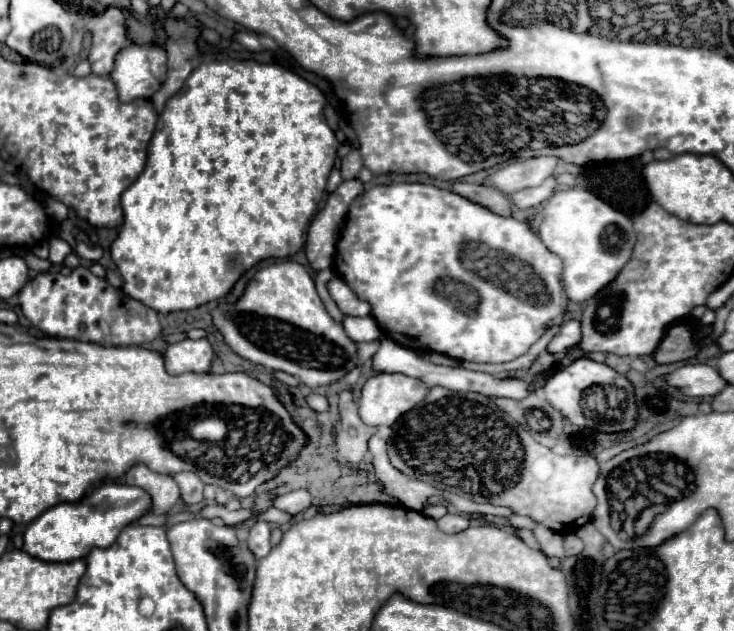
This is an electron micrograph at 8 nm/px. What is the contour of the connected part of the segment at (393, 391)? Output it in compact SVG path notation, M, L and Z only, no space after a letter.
M378 373L370 377L362 387L360 397L360 417L366 425L392 425L404 411L410 411L418 403L422 403L428 395L430 387L418 377L406 377L402 373Z

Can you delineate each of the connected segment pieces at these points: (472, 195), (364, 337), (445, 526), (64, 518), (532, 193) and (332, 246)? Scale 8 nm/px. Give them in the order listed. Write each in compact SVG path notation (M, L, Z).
M456 181L450 191L470 199L472 203L478 203L486 209L490 209L492 213L496 215L502 215L502 217L510 217L512 215L512 205L510 205L510 199L506 195L502 195L500 191L492 189L492 187L486 187L486 185L470 185L470 183L460 183Z
M344 317L344 331L346 335L360 343L360 341L374 341L380 337L380 327L374 319L354 319L354 317Z
M446 513L444 517L440 517L438 521L438 529L444 533L458 533L464 531L470 525L470 519L464 515L454 515L454 513Z
M102 483L80 503L58 503L36 517L24 531L22 551L52 563L84 559L94 547L110 547L120 529L144 513L150 513L150 495L146 491L122 483Z
M546 181L544 185L540 187L532 187L532 189L524 189L524 191L518 191L514 193L510 199L512 203L518 207L518 209L532 209L536 205L540 205L542 201L546 201L552 193L554 193L554 183L552 181Z
M358 179L342 181L314 217L306 239L306 257L313 271L332 265L336 253L336 227L346 219L350 203L362 193L364 185Z

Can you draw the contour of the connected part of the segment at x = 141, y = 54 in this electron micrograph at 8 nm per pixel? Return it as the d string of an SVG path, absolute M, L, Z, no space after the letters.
M128 45L116 57L110 79L116 83L118 99L148 99L166 75L166 51L160 47Z

